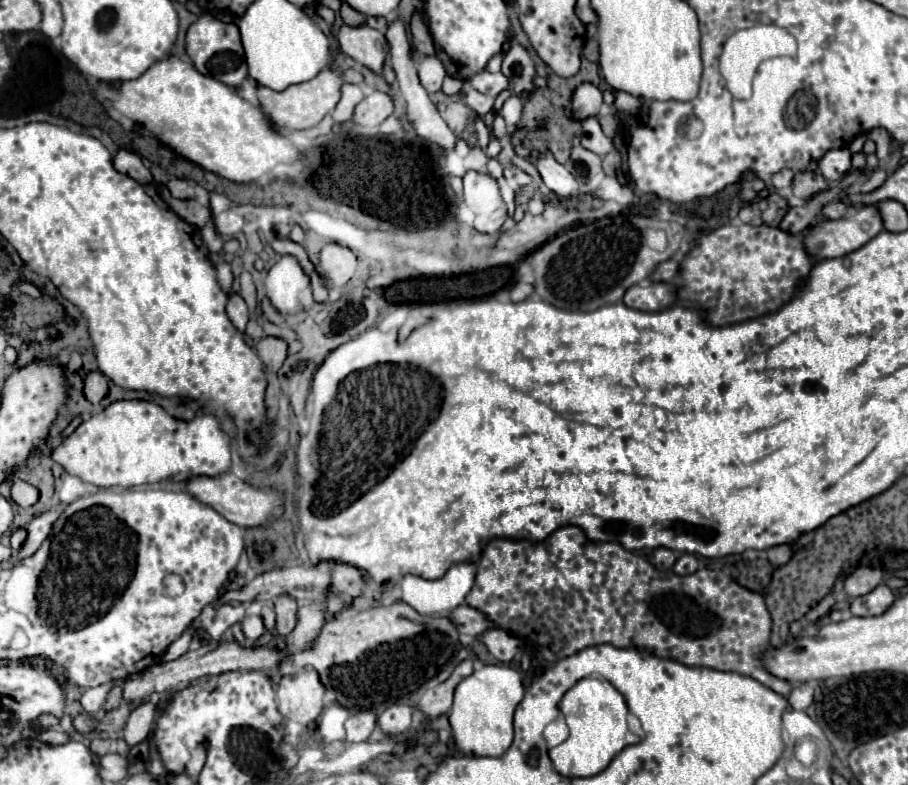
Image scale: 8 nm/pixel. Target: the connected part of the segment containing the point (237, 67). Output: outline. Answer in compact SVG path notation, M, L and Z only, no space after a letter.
M208 12L202 14L196 22L190 24L190 28L186 32L186 52L188 52L190 60L194 62L194 66L200 74L212 76L226 86L238 88L248 76L244 48L242 48L242 42L240 42L240 30L234 22L226 24L226 22L216 20Z

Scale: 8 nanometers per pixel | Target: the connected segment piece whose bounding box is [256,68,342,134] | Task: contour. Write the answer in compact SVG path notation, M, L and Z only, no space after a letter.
M326 68L322 70L316 78L296 84L296 86L288 86L282 92L270 90L266 86L258 86L256 88L256 96L260 100L260 108L266 114L268 120L272 120L276 132L286 134L286 132L294 132L294 130L306 130L316 126L330 110L334 110L334 106L340 100L340 86L342 86L342 70L332 70Z

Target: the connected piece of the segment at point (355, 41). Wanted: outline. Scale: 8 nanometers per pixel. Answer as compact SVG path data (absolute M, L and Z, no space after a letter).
M342 26L338 32L338 42L342 46L342 52L368 70L382 74L384 62L388 58L390 46L386 36L380 30L374 30L370 26Z

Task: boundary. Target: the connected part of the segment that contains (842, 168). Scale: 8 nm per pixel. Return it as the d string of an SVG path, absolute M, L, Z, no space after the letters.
M848 148L830 150L830 152L826 152L824 158L818 162L818 168L820 168L822 176L824 176L828 182L838 182L838 180L842 180L842 178L852 170L850 158L852 158L852 152L850 152Z

